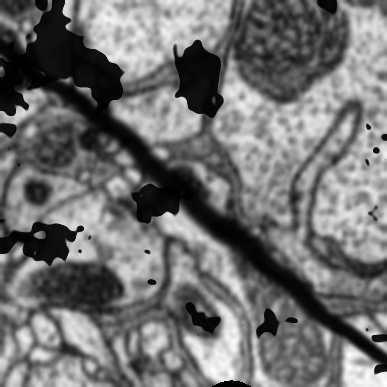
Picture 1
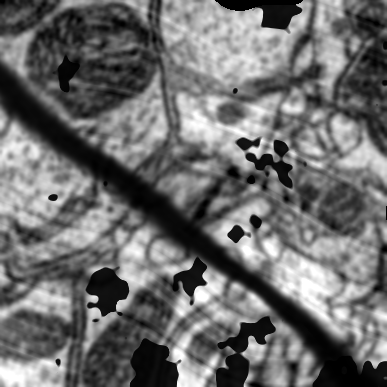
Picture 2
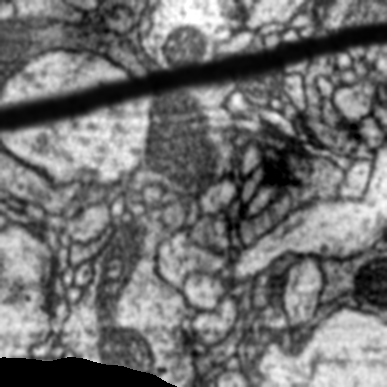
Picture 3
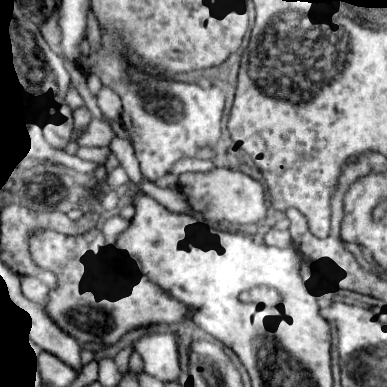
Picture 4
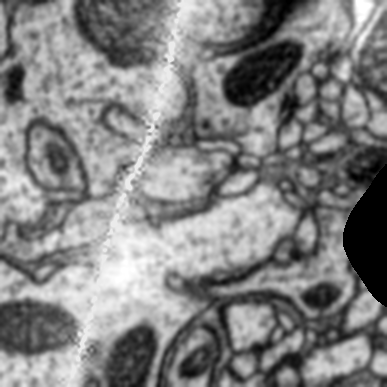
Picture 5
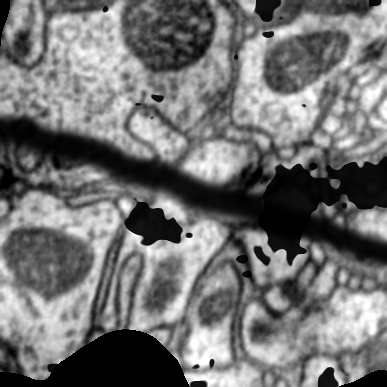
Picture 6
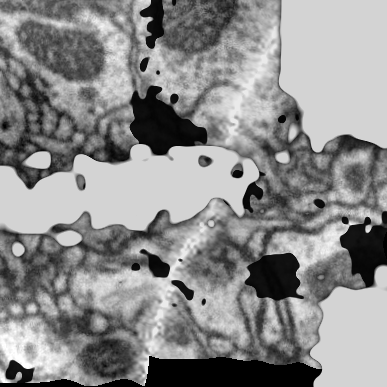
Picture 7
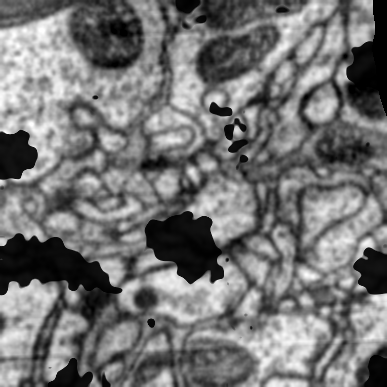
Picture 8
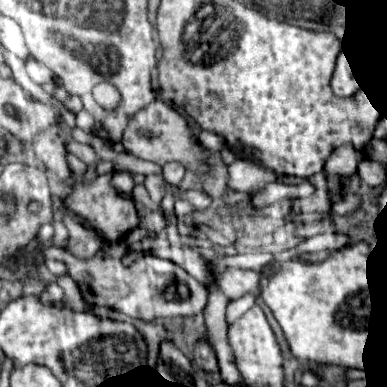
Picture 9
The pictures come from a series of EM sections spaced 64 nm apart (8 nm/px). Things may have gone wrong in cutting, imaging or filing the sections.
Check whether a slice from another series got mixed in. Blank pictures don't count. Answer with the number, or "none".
3

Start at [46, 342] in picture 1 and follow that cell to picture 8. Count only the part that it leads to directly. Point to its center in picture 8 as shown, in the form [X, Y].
[225, 368]

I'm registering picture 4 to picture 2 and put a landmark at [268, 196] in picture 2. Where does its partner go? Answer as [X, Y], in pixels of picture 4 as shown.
[125, 189]

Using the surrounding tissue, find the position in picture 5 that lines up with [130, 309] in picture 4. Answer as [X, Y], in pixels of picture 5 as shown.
[285, 288]

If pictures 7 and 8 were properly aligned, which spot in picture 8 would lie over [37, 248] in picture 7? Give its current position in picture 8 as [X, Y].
[276, 249]

